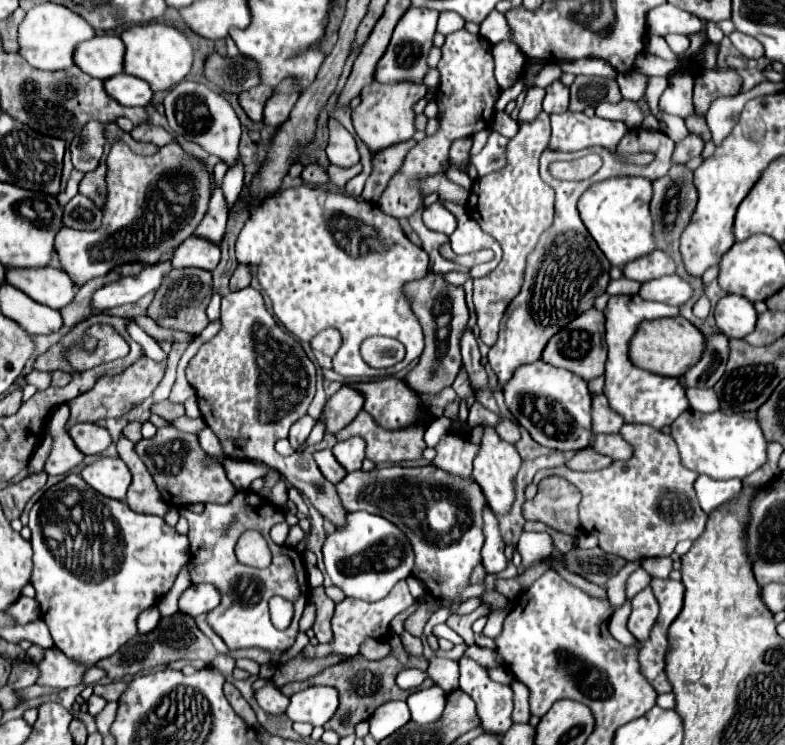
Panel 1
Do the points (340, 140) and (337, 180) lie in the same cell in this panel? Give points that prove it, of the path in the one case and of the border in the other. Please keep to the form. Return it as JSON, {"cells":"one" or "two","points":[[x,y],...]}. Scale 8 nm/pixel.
{"cells":"two","points":[[330,163],[339,166],[340,168],[351,168],[352,166],[355,166],[356,164],[360,163]]}

